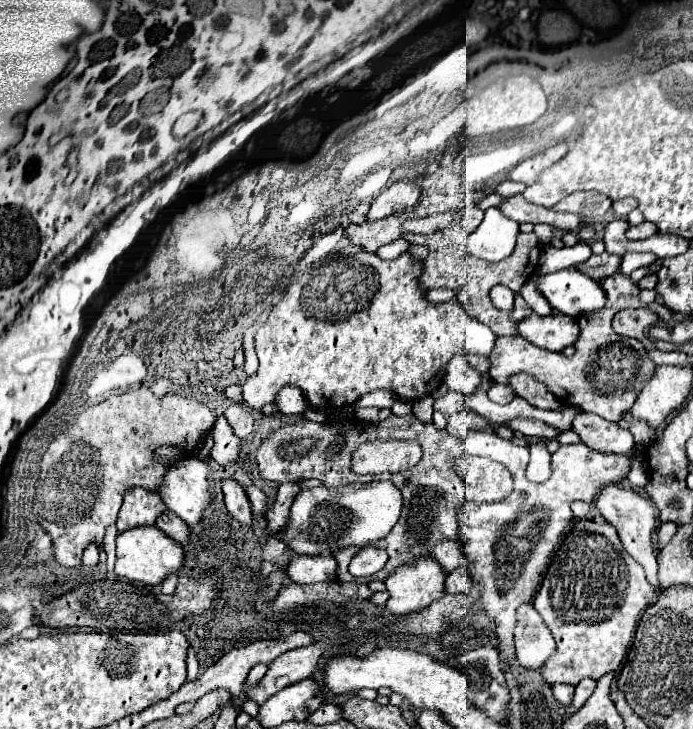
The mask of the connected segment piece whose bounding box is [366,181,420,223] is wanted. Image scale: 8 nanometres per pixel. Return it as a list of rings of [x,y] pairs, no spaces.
[[[398,181],[386,187],[374,201],[366,215],[366,221],[378,221],[396,213],[404,213],[416,205],[420,199],[420,187],[416,187],[412,181]]]

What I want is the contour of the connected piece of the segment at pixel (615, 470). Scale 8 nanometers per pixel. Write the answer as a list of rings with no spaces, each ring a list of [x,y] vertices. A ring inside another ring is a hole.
[[[477,431],[477,444],[475,445],[474,455],[482,457],[482,459],[490,459],[490,461],[498,461],[502,463],[510,473],[512,473],[512,479],[514,479],[514,491],[510,497],[504,499],[504,505],[502,503],[474,503],[474,501],[465,502],[465,487],[464,481],[461,477],[450,477],[450,483],[442,483],[442,491],[446,491],[448,499],[450,499],[450,507],[442,509],[440,511],[440,535],[442,539],[439,540],[452,540],[458,543],[462,543],[462,551],[464,551],[464,557],[468,561],[468,569],[470,573],[482,581],[482,605],[486,607],[488,611],[488,617],[496,623],[496,633],[498,633],[498,639],[500,639],[500,649],[510,655],[514,653],[514,625],[516,625],[516,607],[524,601],[532,601],[536,589],[538,589],[538,583],[542,579],[542,575],[546,573],[548,569],[548,563],[552,559],[552,553],[558,549],[560,541],[564,539],[564,533],[572,521],[572,509],[570,509],[570,503],[574,499],[580,499],[580,501],[586,501],[586,503],[592,503],[592,499],[598,495],[598,491],[606,485],[614,485],[614,483],[620,483],[628,471],[630,471],[630,459],[624,457],[624,455],[602,455],[602,453],[596,453],[592,449],[588,449],[586,445],[578,443],[578,445],[562,445],[554,455],[552,455],[552,477],[546,481],[546,483],[530,483],[524,475],[526,471],[526,463],[528,463],[528,449],[526,445],[514,445],[512,441],[506,441],[506,439],[500,439],[496,433]],[[500,531],[504,531],[504,547],[496,547],[496,541],[498,541],[498,535]]]

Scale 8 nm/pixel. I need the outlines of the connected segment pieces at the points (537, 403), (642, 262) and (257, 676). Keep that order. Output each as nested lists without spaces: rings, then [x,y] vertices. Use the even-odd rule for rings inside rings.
[[[528,373],[512,375],[508,385],[516,391],[518,397],[526,399],[534,407],[540,407],[540,409],[558,409],[560,407],[556,397],[552,397],[552,393],[544,385],[540,385],[540,381],[536,381]]]
[[[626,253],[622,257],[622,265],[620,265],[620,271],[624,275],[630,275],[634,269],[638,267],[646,267],[646,265],[652,265],[658,257],[652,255],[652,253]]]
[[[256,663],[252,669],[250,669],[250,673],[248,673],[248,685],[256,685],[262,677],[264,677],[264,673],[268,671],[268,665],[266,663]]]

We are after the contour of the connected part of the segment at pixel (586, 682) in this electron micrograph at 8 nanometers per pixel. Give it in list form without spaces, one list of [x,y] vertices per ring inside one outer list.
[[[582,679],[576,685],[576,693],[574,693],[574,699],[572,699],[572,707],[578,709],[580,705],[584,705],[584,701],[594,693],[594,689],[596,689],[596,681],[594,679]]]

